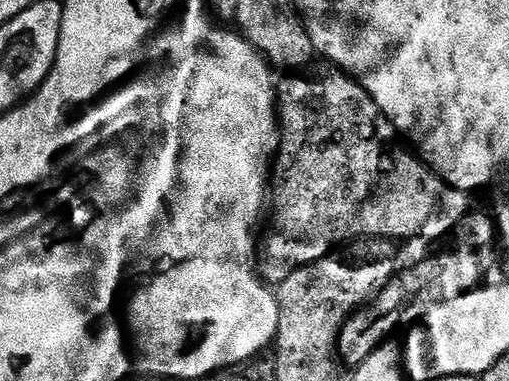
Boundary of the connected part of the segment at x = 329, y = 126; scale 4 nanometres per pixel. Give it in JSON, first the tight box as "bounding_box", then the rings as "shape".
{"bounding_box":[263,63,474,287],"shape":[[[320,63],[321,65],[314,64],[312,66],[313,74],[310,77],[297,77],[301,75],[293,75],[290,81],[282,80],[279,85],[280,92],[283,96],[280,98],[279,101],[279,124],[281,126],[281,147],[277,150],[275,154],[275,184],[272,186],[271,189],[271,213],[273,209],[273,222],[269,225],[269,233],[270,237],[266,239],[264,238],[263,241],[263,277],[266,282],[270,286],[276,287],[281,284],[283,279],[287,279],[287,275],[291,275],[297,270],[299,267],[303,267],[304,265],[310,265],[311,263],[315,263],[319,259],[323,259],[324,257],[329,256],[330,253],[334,252],[338,247],[344,246],[346,243],[352,243],[358,239],[364,239],[366,237],[383,237],[386,239],[398,239],[397,237],[426,237],[429,241],[437,241],[440,237],[445,237],[454,232],[456,230],[457,224],[463,220],[469,212],[474,208],[473,201],[468,192],[463,189],[457,189],[454,185],[448,185],[446,181],[443,180],[438,173],[433,172],[432,169],[429,168],[428,165],[425,164],[424,160],[412,148],[406,147],[404,144],[397,145],[397,141],[399,142],[399,134],[397,132],[396,127],[392,125],[389,121],[389,116],[386,115],[381,108],[379,107],[379,103],[375,103],[375,99],[371,99],[371,95],[364,89],[355,80],[355,78],[350,77],[345,70],[339,68],[338,65],[332,63]]]}

